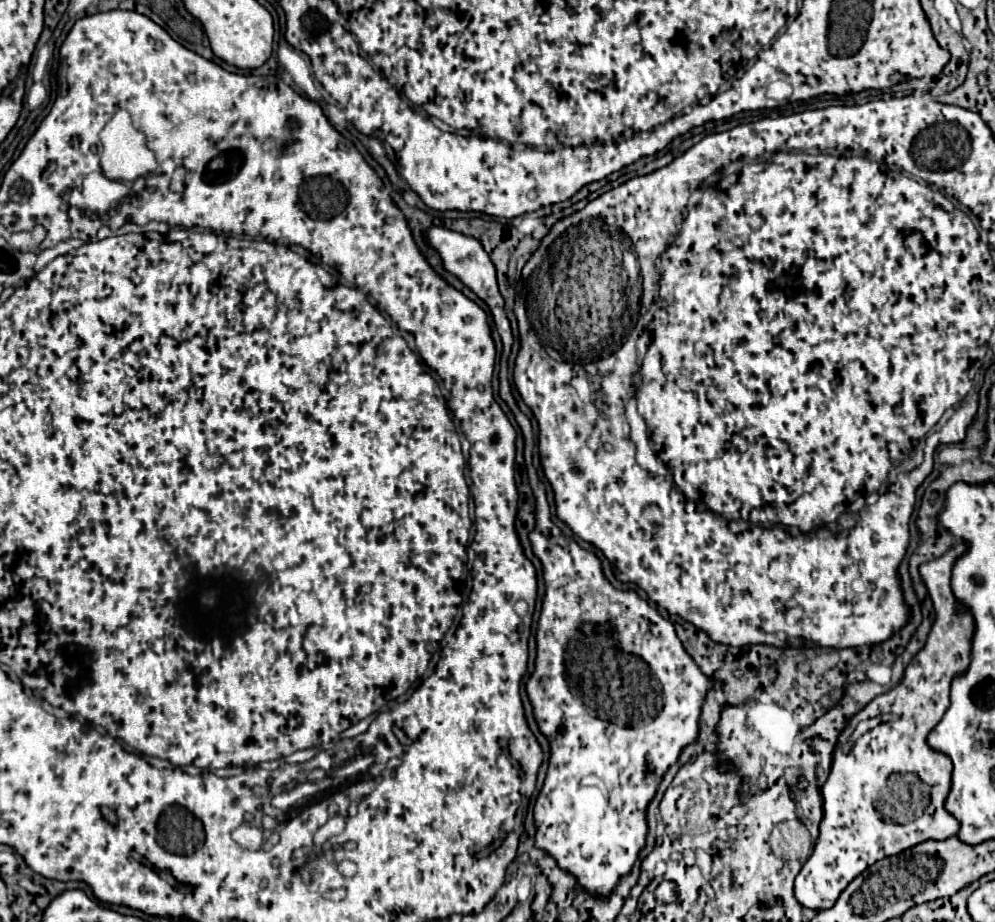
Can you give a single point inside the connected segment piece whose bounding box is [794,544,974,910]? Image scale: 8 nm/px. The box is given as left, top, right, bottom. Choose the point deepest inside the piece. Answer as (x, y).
(851, 837)

